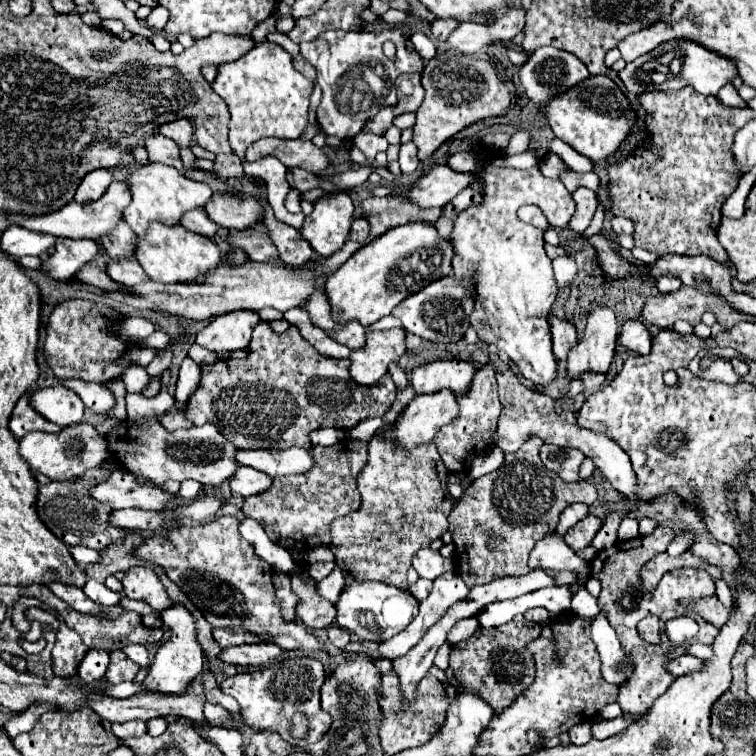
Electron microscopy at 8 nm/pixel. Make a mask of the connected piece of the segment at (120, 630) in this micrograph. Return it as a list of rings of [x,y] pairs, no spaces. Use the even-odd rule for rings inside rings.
[[[52,594],[50,602],[42,602],[46,606],[50,606],[52,610],[56,610],[60,614],[60,618],[68,624],[68,628],[72,628],[74,632],[80,634],[80,638],[84,638],[84,644],[88,648],[100,648],[100,650],[122,650],[124,644],[130,644],[130,642],[138,642],[138,644],[152,644],[152,642],[160,642],[162,638],[162,630],[154,630],[154,628],[146,628],[142,622],[140,622],[140,616],[136,612],[126,612],[122,616],[118,616],[116,620],[100,620],[100,618],[94,618],[90,614],[82,614],[74,608],[70,608],[66,602],[62,602],[60,598],[56,598]]]

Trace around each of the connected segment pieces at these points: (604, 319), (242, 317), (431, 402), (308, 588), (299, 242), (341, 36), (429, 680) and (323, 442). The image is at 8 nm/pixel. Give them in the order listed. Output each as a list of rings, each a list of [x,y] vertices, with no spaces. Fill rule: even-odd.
[[[596,306],[588,314],[588,324],[582,340],[570,350],[566,374],[576,380],[586,370],[606,372],[610,358],[616,352],[618,322],[608,306]]]
[[[238,310],[214,318],[196,336],[196,344],[210,352],[234,352],[246,348],[252,338],[252,330],[260,322],[256,312]]]
[[[452,390],[414,396],[414,400],[406,406],[396,424],[384,432],[384,436],[396,440],[400,446],[410,450],[414,446],[432,442],[436,432],[452,422],[456,414],[458,402]]]
[[[292,582],[294,592],[300,596],[300,604],[296,606],[296,618],[308,628],[328,628],[336,618],[336,608],[332,602],[320,598],[316,594],[314,584]]]
[[[272,208],[264,210],[264,224],[270,230],[270,236],[278,248],[280,260],[286,262],[288,266],[300,266],[302,262],[308,262],[314,252],[310,244],[300,236],[300,232],[280,220],[276,220]]]
[[[398,26],[398,28],[382,28],[382,32],[342,32],[342,30],[330,30],[324,32],[320,38],[312,42],[302,42],[300,44],[300,54],[316,68],[316,82],[322,88],[322,102],[318,106],[318,124],[328,136],[336,136],[340,140],[350,140],[354,138],[370,120],[376,116],[384,106],[394,106],[396,104],[396,86],[394,80],[402,72],[420,72],[424,68],[424,60],[416,52],[406,50],[406,40],[410,38],[408,26]],[[386,40],[392,40],[396,44],[396,58],[388,60],[382,52],[382,44]]]
[[[432,666],[428,674],[420,680],[420,686],[416,688],[416,702],[412,702],[412,706],[404,706],[404,698],[400,698],[400,682],[397,673],[390,670],[388,674],[382,674],[380,698],[378,698],[382,710],[382,726],[378,730],[382,750],[386,754],[398,754],[402,750],[416,748],[428,742],[428,738],[432,738],[432,734],[436,734],[436,730],[440,730],[440,726],[444,724],[444,714],[448,704],[454,698],[454,692],[456,688],[448,684],[446,674],[436,666]]]
[[[318,428],[310,434],[312,444],[320,444],[320,446],[332,446],[336,442],[340,442],[346,436],[346,430],[342,428]]]

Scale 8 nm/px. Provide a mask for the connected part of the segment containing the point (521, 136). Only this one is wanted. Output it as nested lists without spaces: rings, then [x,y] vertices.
[[[526,130],[516,132],[516,134],[512,136],[512,140],[510,140],[510,144],[508,144],[508,147],[506,148],[506,154],[514,156],[514,154],[524,152],[524,150],[528,148],[528,142],[530,142],[530,134],[528,134]]]

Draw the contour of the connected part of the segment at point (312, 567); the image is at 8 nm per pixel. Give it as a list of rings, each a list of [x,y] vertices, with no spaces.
[[[316,562],[316,564],[308,564],[306,568],[308,568],[308,574],[320,582],[320,580],[324,580],[332,572],[334,562]]]

